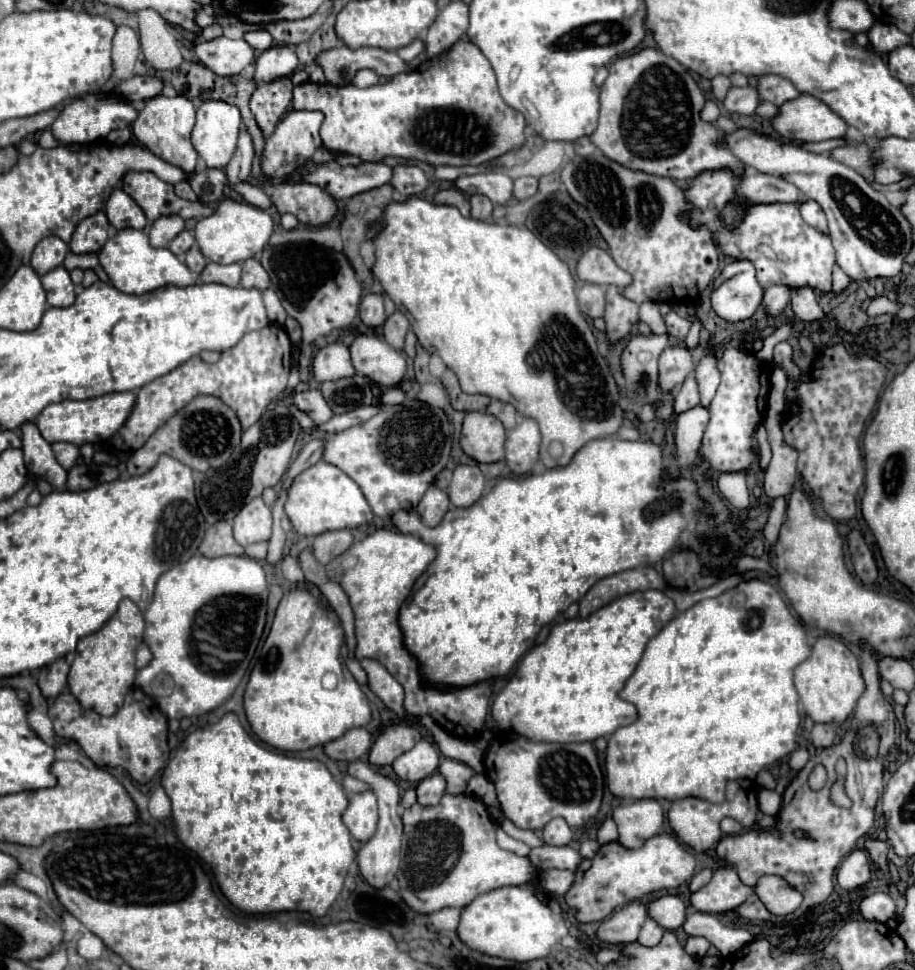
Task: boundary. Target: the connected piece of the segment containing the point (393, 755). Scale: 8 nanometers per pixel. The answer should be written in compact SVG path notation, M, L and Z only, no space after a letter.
M391 725L385 733L381 733L371 751L369 763L371 765L391 765L401 753L409 751L417 743L417 729L413 725Z

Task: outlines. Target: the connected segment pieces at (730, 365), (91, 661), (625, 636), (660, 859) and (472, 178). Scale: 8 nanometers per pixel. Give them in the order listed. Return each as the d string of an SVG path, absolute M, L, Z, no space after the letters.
M727 349L719 359L719 371L721 371L721 385L709 405L711 419L703 435L701 453L709 461L709 465L721 473L745 471L751 463L757 461L753 453L753 447L757 445L755 427L763 421L769 383L767 379L765 383L761 383L759 379L763 363L751 351L743 349Z
M123 599L113 617L99 631L79 639L75 659L69 671L69 687L75 699L85 709L93 709L99 715L111 715L117 713L117 709L123 705L123 699L131 689L137 673L135 651L141 643L143 627L145 621L139 607L133 601Z
M635 591L621 595L605 607L591 613L587 619L569 619L553 625L545 643L533 647L519 663L513 677L493 701L493 719L501 731L515 731L531 737L531 741L595 741L607 737L619 727L631 725L637 719L635 705L623 701L619 691L633 675L645 645L655 637L675 615L675 603L663 591Z
M655 835L639 849L627 849L621 843L613 841L601 845L597 855L591 859L589 869L583 873L581 881L579 875L571 889L565 895L565 901L571 909L577 909L577 919L581 923L587 921L603 921L609 917L617 907L643 899L643 895L659 889L671 889L685 883L693 877L695 871L695 857L673 837L673 835Z
M503 171L465 175L455 181L455 187L467 195L485 195L495 205L505 205L513 199L513 179Z

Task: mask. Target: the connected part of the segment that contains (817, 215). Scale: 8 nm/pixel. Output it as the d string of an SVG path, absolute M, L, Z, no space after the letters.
M807 201L801 205L801 217L805 219L805 223L809 223L813 229L829 235L829 227L827 227L827 219L825 219L825 213L821 209L819 203L815 201Z

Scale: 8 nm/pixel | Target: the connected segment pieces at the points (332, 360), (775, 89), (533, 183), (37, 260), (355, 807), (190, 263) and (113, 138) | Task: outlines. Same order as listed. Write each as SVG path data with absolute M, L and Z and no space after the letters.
M335 341L321 347L313 357L311 371L319 383L335 381L339 377L351 377L355 369L351 365L351 355L347 353L347 345L343 345L341 341Z
M761 75L757 79L757 93L759 93L759 99L775 103L775 105L781 105L781 103L791 101L801 95L791 85L791 81L787 81L785 77L779 77L779 75Z
M519 177L515 179L515 199L529 199L531 195L535 195L539 187L539 179L537 177Z
M49 235L45 237L33 251L33 257L31 257L31 267L39 273L39 275L45 275L47 271L63 265L63 259L65 255L69 253L69 245L63 243L59 237L55 235Z
M365 791L351 797L347 811L343 813L343 823L351 831L353 839L357 841L369 841L375 835L375 819L377 819L377 807L375 807L375 793Z
M193 245L187 253L185 253L185 265L193 271L193 273L201 273L203 271L203 265L207 265L207 259L203 257L203 253L199 251L197 245Z
M127 127L125 129L115 129L107 135L107 141L113 143L113 145L125 145L125 143L129 143L129 139L131 139L131 129L127 129Z

